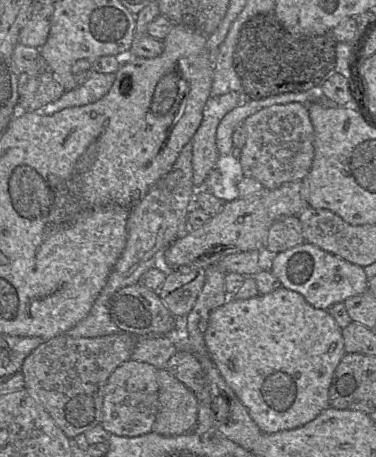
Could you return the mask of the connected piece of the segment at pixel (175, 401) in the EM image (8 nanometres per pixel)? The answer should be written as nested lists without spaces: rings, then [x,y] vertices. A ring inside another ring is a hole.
[[[166,369],[158,371],[158,412],[152,431],[163,436],[177,436],[194,429],[198,401],[192,390]]]

